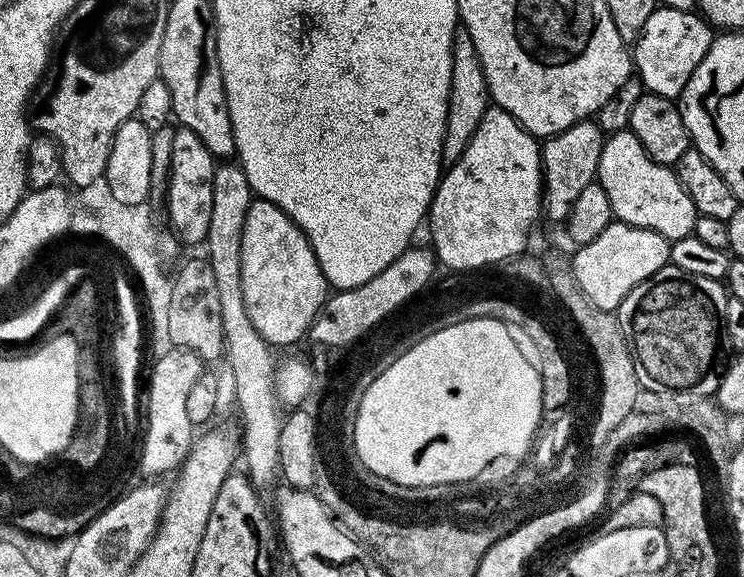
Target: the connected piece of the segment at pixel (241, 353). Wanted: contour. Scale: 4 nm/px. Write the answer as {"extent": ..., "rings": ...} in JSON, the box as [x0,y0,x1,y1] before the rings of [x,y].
{"extent":[206,163,282,490],"rings":[[[217,163],[206,259],[210,270],[214,270],[214,283],[218,289],[218,310],[222,314],[226,361],[228,360],[229,366],[232,367],[236,404],[240,407],[241,418],[244,419],[242,464],[244,460],[246,475],[255,488],[265,490],[264,488],[268,487],[271,489],[278,480],[278,434],[282,412],[276,398],[277,365],[274,360],[272,364],[273,349],[262,338],[262,334],[254,330],[254,322],[250,322],[250,314],[246,314],[246,302],[242,298],[242,226],[246,226],[246,210],[250,210],[253,199],[252,187],[239,163]]]}

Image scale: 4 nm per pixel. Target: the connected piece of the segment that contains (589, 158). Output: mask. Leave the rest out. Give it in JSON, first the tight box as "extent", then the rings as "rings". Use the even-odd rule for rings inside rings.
{"extent":[542,119,606,221],"rings":[[[595,119],[580,120],[565,132],[547,137],[542,144],[542,208],[552,220],[567,221],[574,198],[596,180],[598,162],[606,133],[596,125]]]}

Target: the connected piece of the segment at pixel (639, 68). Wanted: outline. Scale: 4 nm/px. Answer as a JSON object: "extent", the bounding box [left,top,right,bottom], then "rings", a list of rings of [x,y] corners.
{"extent":[631,6,714,100],"rings":[[[658,6],[646,18],[646,26],[642,26],[640,37],[631,49],[635,75],[647,91],[676,100],[684,92],[686,82],[690,82],[690,74],[698,70],[698,62],[706,58],[713,39],[714,29],[703,15]]]}

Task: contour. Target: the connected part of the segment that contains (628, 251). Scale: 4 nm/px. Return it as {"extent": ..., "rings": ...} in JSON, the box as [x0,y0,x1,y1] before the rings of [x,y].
{"extent":[571,222,670,313],"rings":[[[614,222],[594,242],[579,245],[571,257],[572,273],[576,275],[578,286],[602,310],[615,313],[620,303],[646,278],[650,278],[670,260],[670,242],[654,230]]]}

